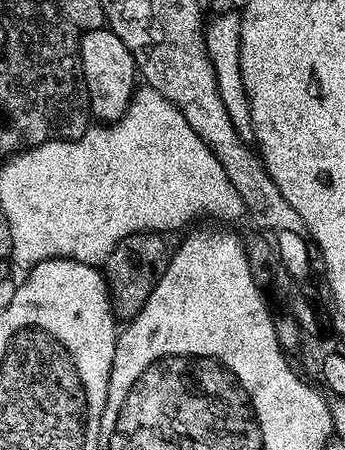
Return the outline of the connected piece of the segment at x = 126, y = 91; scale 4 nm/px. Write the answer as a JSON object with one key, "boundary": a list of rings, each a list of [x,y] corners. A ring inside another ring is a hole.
{"boundary":[[[107,26],[83,32],[80,37],[80,64],[90,97],[93,120],[107,125],[115,119],[121,119],[138,86],[136,62],[130,49],[122,45],[122,37],[115,35]]]}

